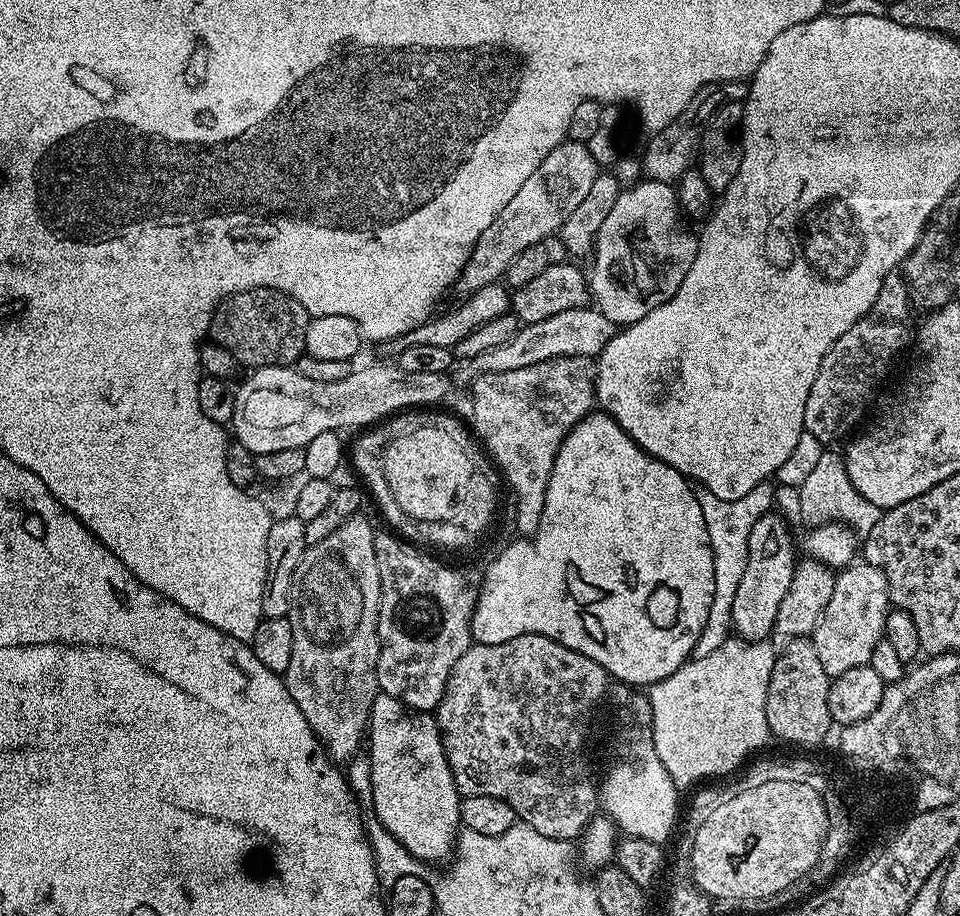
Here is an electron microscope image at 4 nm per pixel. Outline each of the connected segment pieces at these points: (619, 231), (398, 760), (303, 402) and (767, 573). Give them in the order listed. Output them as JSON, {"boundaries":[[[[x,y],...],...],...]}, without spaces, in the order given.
{"boundaries":[[[[644,178],[641,181],[641,184],[633,188],[625,187],[621,191],[595,238],[596,261],[592,264],[592,276],[590,272],[590,296],[600,313],[617,326],[627,326],[646,318],[650,310],[662,306],[675,294],[694,263],[698,243],[697,237],[693,233],[691,236],[687,226],[680,221],[682,209],[677,189],[672,184],[657,180]]],[[[380,692],[374,698],[368,715],[366,755],[369,759],[368,782],[370,793],[372,792],[370,808],[379,818],[380,825],[397,842],[406,846],[406,850],[415,860],[422,860],[428,866],[438,863],[439,860],[447,861],[453,855],[456,837],[462,827],[460,823],[462,797],[456,788],[454,774],[444,753],[440,727],[436,725],[435,715],[417,712],[398,698]]],[[[394,362],[372,364],[369,368],[357,367],[349,376],[342,378],[342,382],[313,382],[311,378],[302,378],[302,374],[298,374],[292,366],[257,368],[248,374],[241,388],[235,389],[236,401],[230,428],[236,431],[234,440],[256,456],[270,454],[270,450],[304,449],[312,438],[326,431],[340,432],[344,428],[364,430],[405,410],[436,406],[432,404],[442,403],[452,388],[448,379],[445,374],[409,374]]],[[[775,511],[766,513],[754,522],[754,530],[750,530],[746,574],[742,574],[742,582],[738,582],[732,607],[732,628],[741,640],[771,637],[772,627],[778,618],[778,606],[782,606],[782,598],[786,598],[786,590],[790,590],[790,578],[794,578],[798,548],[792,545],[792,532],[787,522],[776,515]]]]}

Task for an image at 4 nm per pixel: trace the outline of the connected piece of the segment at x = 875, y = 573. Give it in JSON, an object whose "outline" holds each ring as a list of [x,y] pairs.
{"outline":[[[853,562],[847,568],[836,572],[834,594],[822,610],[822,618],[810,637],[814,650],[822,662],[829,678],[846,674],[854,666],[870,664],[874,646],[884,639],[884,627],[890,611],[886,574],[878,566],[867,562]]]}

